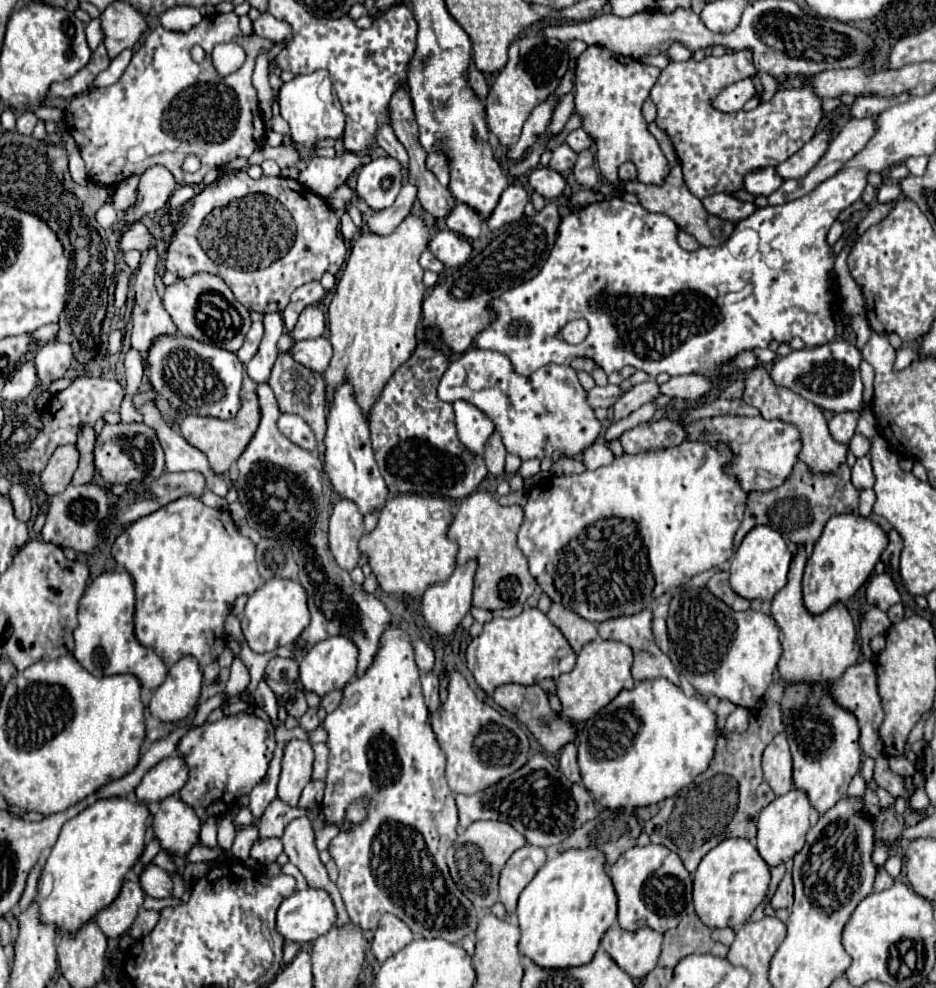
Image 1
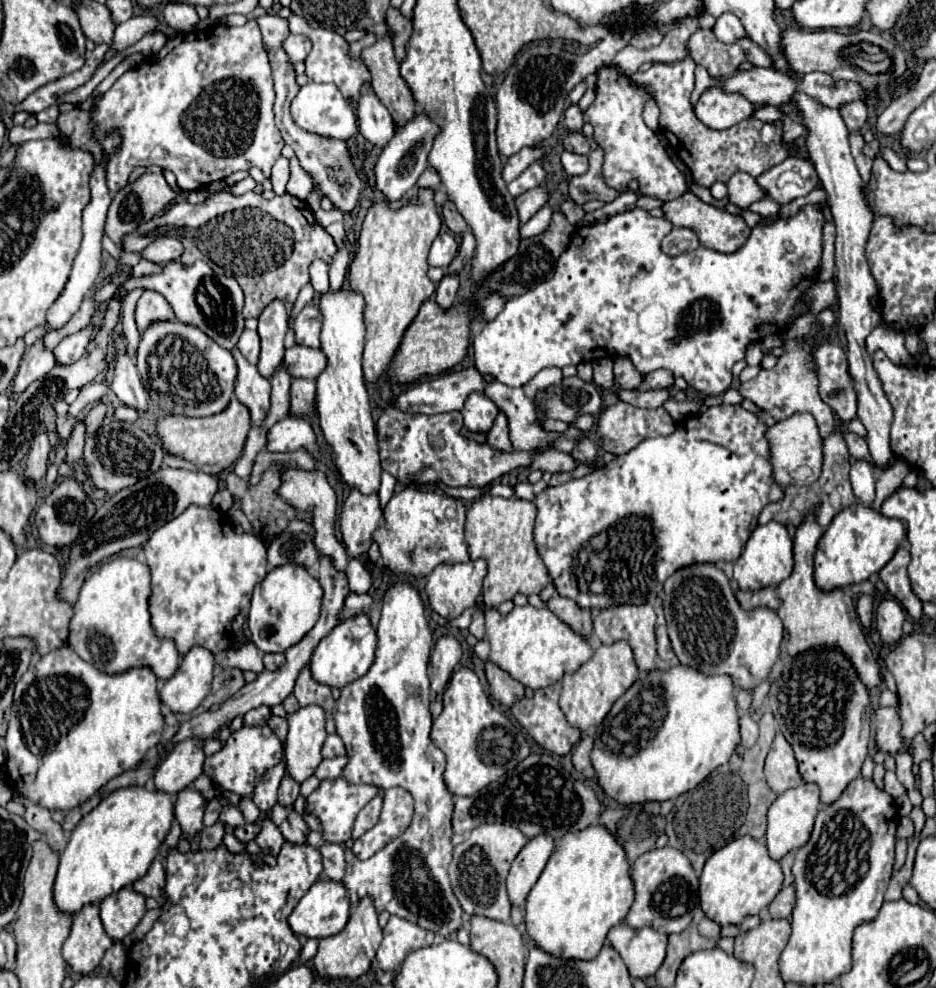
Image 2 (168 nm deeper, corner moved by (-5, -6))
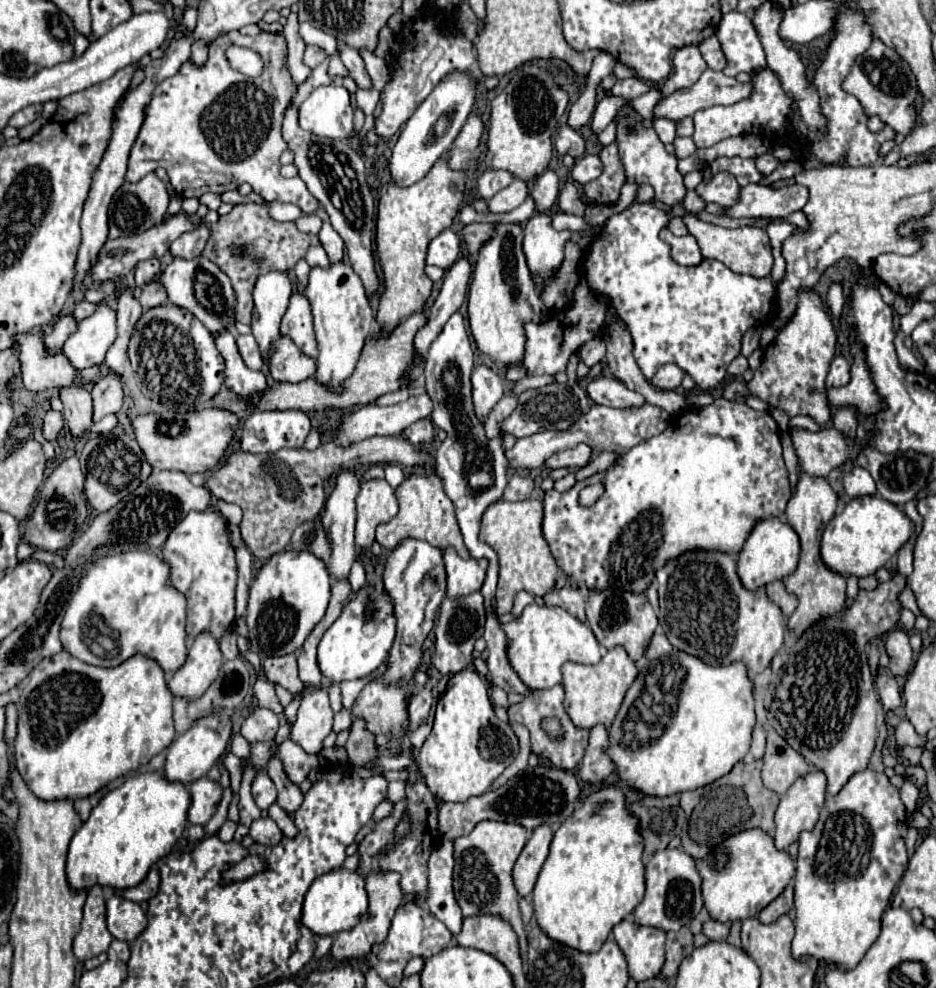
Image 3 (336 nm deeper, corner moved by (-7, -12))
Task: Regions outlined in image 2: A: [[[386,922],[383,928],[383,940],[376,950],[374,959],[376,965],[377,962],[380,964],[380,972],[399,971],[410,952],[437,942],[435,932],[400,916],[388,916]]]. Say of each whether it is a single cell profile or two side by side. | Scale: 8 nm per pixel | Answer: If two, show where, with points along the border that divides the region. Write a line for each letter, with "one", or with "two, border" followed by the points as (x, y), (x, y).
A: one

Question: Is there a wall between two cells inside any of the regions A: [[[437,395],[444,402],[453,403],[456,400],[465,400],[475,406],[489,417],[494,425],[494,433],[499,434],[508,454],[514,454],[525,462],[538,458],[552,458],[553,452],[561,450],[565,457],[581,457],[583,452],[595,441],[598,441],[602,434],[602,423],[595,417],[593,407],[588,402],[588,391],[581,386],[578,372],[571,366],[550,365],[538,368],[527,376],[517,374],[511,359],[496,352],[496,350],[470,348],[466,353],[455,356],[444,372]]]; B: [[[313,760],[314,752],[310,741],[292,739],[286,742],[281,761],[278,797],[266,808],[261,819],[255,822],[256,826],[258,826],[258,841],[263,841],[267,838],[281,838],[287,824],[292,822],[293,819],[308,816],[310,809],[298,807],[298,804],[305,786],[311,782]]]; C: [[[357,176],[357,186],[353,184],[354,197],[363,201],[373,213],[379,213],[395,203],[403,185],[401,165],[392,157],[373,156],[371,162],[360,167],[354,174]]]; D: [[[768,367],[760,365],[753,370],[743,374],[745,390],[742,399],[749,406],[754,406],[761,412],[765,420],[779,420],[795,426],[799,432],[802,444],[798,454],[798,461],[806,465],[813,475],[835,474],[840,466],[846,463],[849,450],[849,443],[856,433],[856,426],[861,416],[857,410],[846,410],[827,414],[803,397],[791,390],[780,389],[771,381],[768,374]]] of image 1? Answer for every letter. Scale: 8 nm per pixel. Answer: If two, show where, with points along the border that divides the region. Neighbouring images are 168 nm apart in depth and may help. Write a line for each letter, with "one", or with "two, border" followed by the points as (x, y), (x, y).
A: one
B: two, border (277, 797), (291, 807), (298, 807)
C: one
D: two, border (827, 416), (827, 426), (830, 434), (838, 441), (847, 445)

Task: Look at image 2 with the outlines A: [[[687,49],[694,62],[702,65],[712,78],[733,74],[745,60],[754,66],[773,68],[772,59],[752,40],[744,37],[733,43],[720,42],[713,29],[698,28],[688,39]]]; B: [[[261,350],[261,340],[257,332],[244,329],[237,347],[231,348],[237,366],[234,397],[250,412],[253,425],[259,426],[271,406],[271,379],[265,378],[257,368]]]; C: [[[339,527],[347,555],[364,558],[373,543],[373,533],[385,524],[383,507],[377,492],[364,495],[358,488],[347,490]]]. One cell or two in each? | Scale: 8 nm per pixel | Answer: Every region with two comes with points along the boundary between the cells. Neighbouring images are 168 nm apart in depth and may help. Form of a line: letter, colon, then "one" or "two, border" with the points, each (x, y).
A: one
B: two, border (237, 346), (237, 349), (252, 364), (256, 365)
C: one

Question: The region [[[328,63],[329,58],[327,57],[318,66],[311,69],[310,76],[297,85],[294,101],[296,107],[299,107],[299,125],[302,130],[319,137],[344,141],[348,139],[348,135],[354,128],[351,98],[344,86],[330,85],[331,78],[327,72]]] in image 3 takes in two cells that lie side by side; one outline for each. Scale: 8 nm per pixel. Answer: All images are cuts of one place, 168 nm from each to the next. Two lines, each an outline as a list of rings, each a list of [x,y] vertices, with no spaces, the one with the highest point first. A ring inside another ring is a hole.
[[[327,57],[324,61],[318,64],[318,66],[311,69],[308,78],[305,78],[302,83],[297,85],[297,94],[295,94],[296,96],[294,99],[296,107],[301,106],[302,102],[304,102],[316,88],[319,88],[321,85],[330,85],[331,78],[328,76],[329,74],[327,72],[328,63],[329,58]]]
[[[321,85],[299,106],[300,128],[332,140],[348,139],[354,128],[350,99],[344,86]]]

